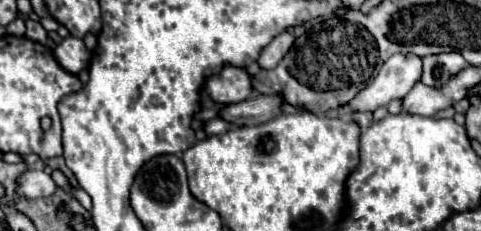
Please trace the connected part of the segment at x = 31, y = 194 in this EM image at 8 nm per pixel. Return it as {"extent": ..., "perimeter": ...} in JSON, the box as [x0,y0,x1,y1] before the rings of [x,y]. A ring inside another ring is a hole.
{"extent":[18,171,56,199],"perimeter":[[[26,171],[20,177],[18,185],[18,195],[26,199],[36,199],[36,197],[50,197],[56,193],[56,183],[52,177],[44,171]]]}

